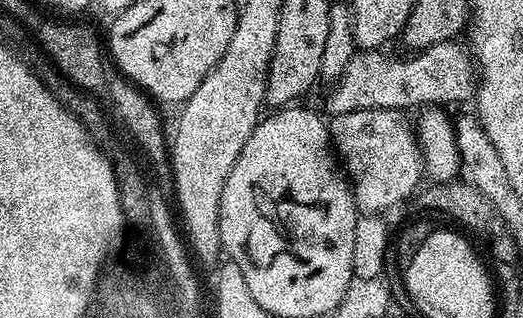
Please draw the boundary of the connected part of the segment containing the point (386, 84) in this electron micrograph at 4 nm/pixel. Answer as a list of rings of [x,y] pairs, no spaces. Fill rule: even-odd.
[[[454,40],[435,44],[426,50],[410,53],[409,58],[392,58],[381,50],[361,50],[340,78],[332,83],[333,91],[325,98],[326,115],[360,110],[400,110],[409,112],[412,106],[465,102],[474,97],[478,75],[475,63],[466,47]],[[420,102],[425,102],[421,103]]]

